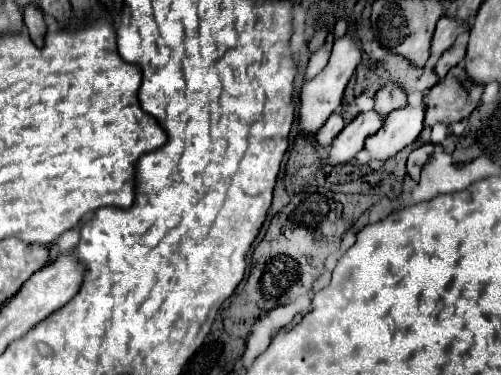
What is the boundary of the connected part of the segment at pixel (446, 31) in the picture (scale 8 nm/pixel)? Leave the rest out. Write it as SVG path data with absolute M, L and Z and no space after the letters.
M440 18L432 36L432 46L430 46L430 58L428 64L432 66L456 40L456 36L460 32L468 32L470 30L470 22L468 24L460 24L454 18Z

